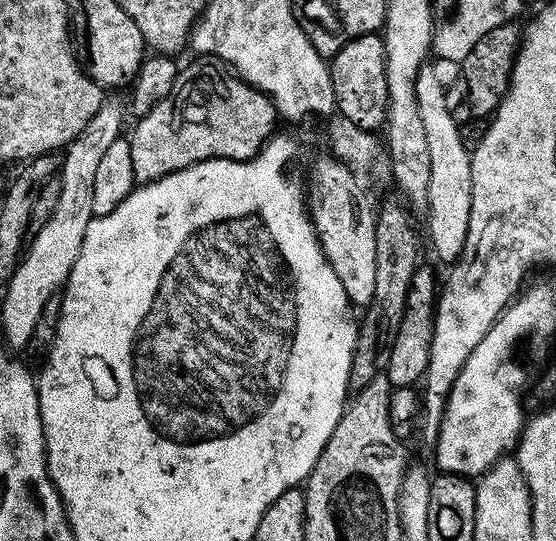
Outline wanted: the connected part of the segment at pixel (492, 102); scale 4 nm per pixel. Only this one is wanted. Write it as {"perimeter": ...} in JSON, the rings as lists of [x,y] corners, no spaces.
{"perimeter":[[[503,21],[491,29],[486,36],[475,43],[467,57],[461,59],[459,70],[463,79],[465,99],[459,107],[452,108],[453,120],[457,124],[469,120],[485,119],[497,110],[502,97],[509,87],[510,74],[513,72],[513,63],[516,59],[517,48],[520,46],[521,29],[509,21]]]}

